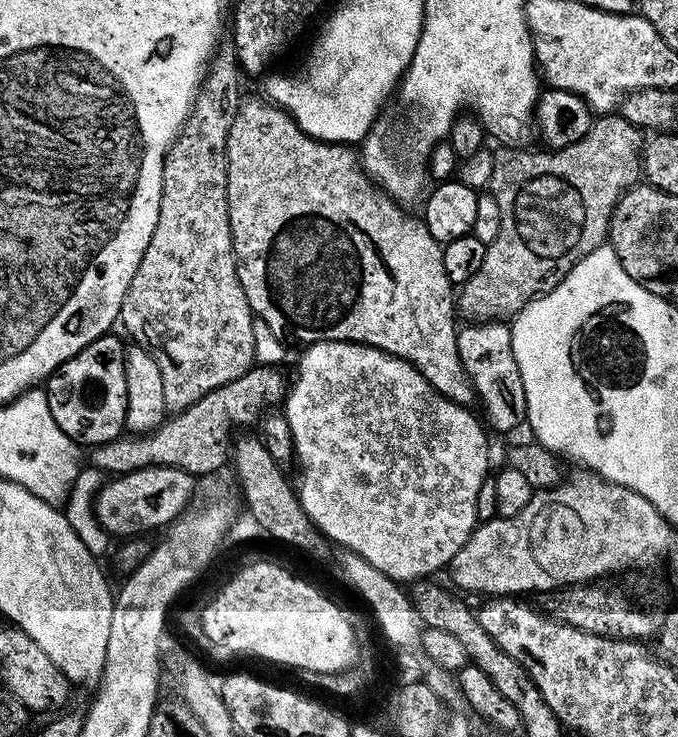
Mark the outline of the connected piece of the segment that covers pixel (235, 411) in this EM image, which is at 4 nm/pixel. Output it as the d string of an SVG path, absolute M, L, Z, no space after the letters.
M254 366L242 378L234 378L234 382L226 382L210 394L198 398L186 410L169 415L152 432L141 432L139 434L121 434L116 440L105 444L97 444L91 449L91 467L96 468L103 474L111 474L113 477L124 476L134 470L143 468L177 468L186 470L194 478L211 477L224 463L230 460L230 445L233 443L232 424L236 428L244 428L247 424L255 425L265 415L264 404L279 405L283 401L289 387L289 381L284 381L281 369L276 366Z

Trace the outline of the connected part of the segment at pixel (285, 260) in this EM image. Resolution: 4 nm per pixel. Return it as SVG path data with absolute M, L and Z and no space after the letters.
M245 99L240 105L238 114L234 114L234 122L228 131L228 221L232 235L232 249L236 255L238 282L250 302L253 313L280 340L307 346L321 344L323 340L349 340L352 344L368 344L372 348L382 350L391 356L397 356L412 364L430 382L430 386L438 394L442 394L450 402L461 404L471 409L477 403L476 392L472 389L472 379L460 361L458 354L457 313L454 311L454 286L446 278L446 269L442 266L443 247L426 230L419 219L407 220L405 209L398 206L397 201L383 191L377 190L364 175L358 156L347 144L328 144L324 140L316 140L307 136L294 122L294 118L283 108L276 107L267 99Z

